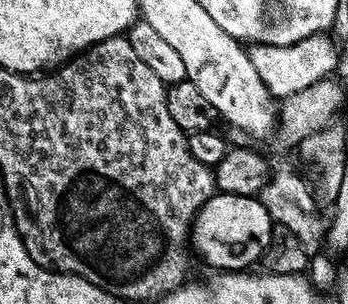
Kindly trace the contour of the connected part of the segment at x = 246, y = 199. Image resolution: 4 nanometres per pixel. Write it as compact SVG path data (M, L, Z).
M227 192L209 196L201 210L194 215L194 227L190 230L193 251L197 255L199 252L212 267L218 268L214 270L237 272L249 269L249 264L257 265L275 226L271 209L269 212L260 201L258 196Z

